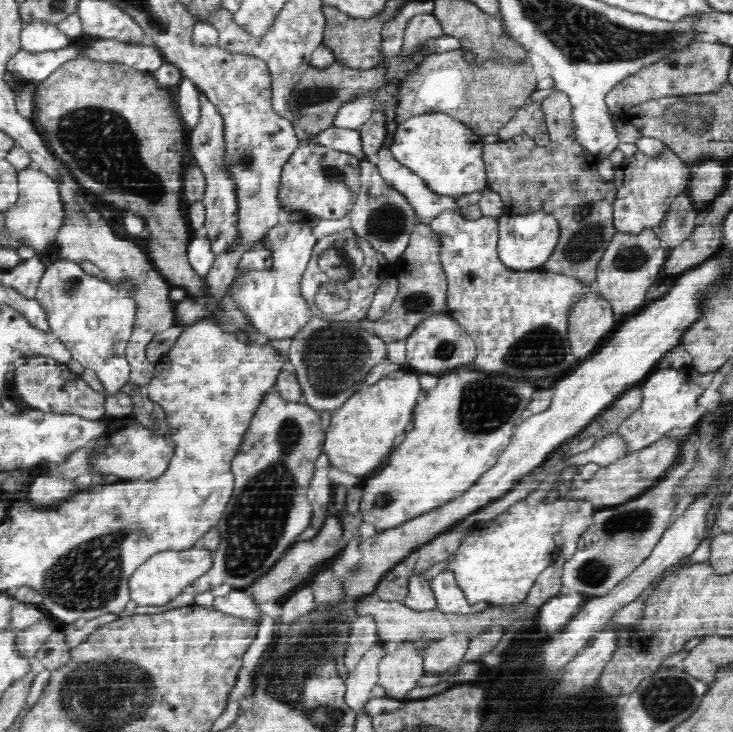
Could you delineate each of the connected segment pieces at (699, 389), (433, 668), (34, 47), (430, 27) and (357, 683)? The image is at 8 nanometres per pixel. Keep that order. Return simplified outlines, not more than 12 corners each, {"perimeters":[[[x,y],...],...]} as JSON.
{"perimeters":[[[660,366],[640,406],[614,432],[636,452],[672,428],[694,427],[697,398],[714,373],[695,378]],[[456,634],[426,643],[426,675],[447,675],[462,662],[470,638]],[[23,24],[21,48],[30,54],[57,51],[71,38],[56,25]],[[434,13],[412,17],[402,53],[417,51],[429,38],[445,34]],[[380,641],[346,678],[346,704],[360,714],[387,653]]]}

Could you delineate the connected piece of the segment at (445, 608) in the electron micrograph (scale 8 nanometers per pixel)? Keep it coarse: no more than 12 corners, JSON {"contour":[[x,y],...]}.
{"contour":[[447,568],[430,583],[437,609],[446,614],[474,614]]}

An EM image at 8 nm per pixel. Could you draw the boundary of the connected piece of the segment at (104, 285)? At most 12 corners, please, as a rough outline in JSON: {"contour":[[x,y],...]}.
{"contour":[[73,260],[46,267],[35,299],[70,358],[106,392],[131,373],[128,283]]}

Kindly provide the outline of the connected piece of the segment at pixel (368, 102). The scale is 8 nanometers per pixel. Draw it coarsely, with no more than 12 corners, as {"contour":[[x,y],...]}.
{"contour":[[376,92],[342,104],[333,126],[359,130],[372,116]]}

